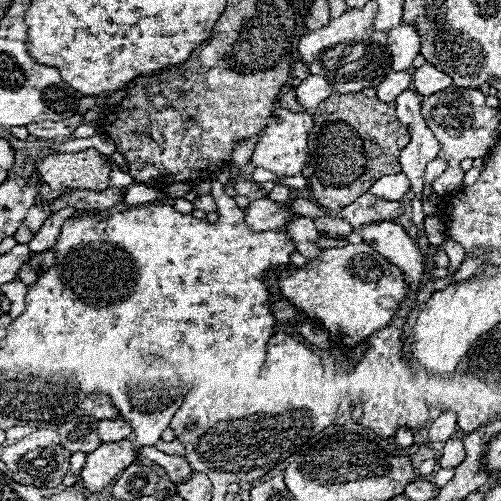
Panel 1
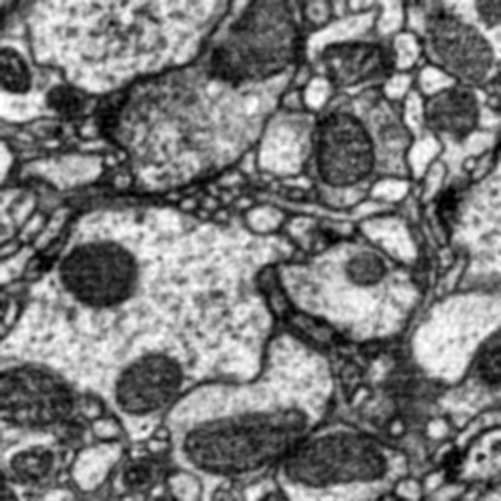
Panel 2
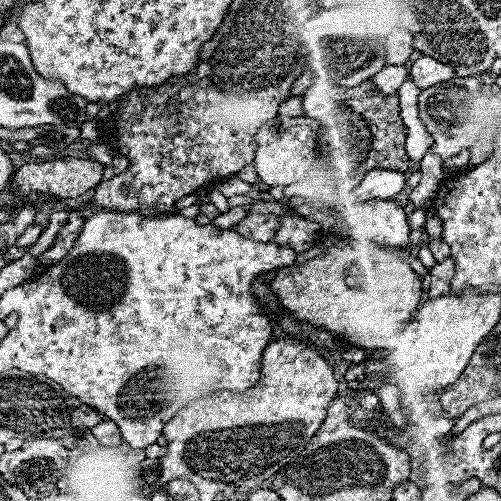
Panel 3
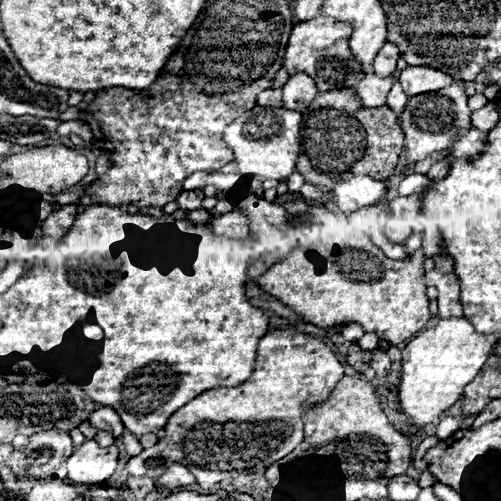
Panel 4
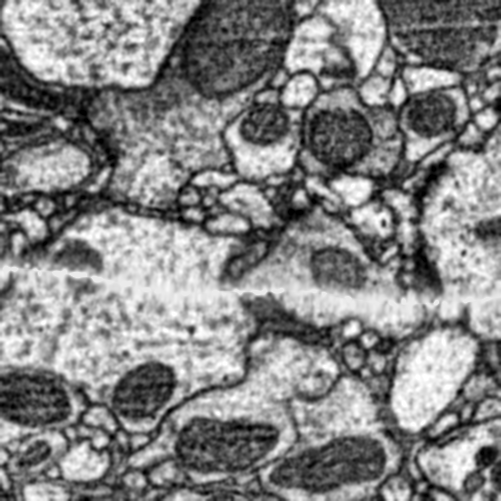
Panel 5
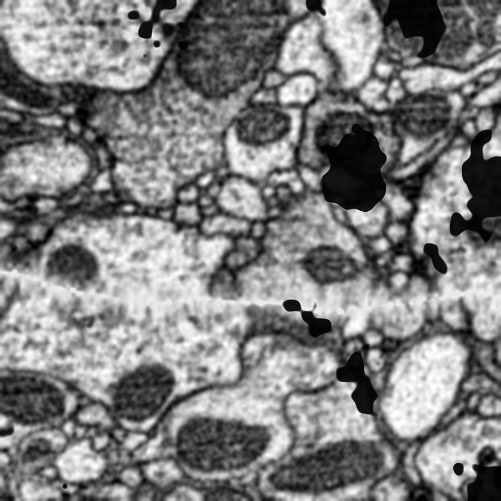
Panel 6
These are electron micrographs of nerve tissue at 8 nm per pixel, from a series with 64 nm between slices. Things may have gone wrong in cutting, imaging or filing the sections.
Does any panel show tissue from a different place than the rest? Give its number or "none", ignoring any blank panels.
none

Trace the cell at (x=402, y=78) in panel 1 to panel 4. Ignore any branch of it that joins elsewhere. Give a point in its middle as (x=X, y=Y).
(x=374, y=91)

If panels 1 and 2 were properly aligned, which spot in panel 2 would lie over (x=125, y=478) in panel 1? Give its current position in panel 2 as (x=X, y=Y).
(x=119, y=478)

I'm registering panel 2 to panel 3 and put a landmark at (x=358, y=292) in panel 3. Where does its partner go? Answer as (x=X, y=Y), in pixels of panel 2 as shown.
(x=353, y=285)

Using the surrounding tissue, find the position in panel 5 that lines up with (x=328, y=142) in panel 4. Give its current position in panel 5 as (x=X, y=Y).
(x=331, y=141)

